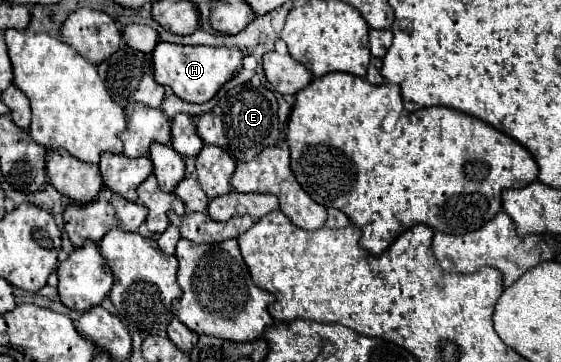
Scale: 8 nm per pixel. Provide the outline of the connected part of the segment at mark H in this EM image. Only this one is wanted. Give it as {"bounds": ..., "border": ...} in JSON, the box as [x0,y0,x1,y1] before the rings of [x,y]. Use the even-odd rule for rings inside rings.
{"bounds":[152,42,244,102],"border":[[[158,42],[152,52],[154,78],[162,86],[170,86],[172,92],[186,102],[208,102],[228,80],[242,70],[244,52],[240,48],[226,46],[180,46],[170,42]]]}

